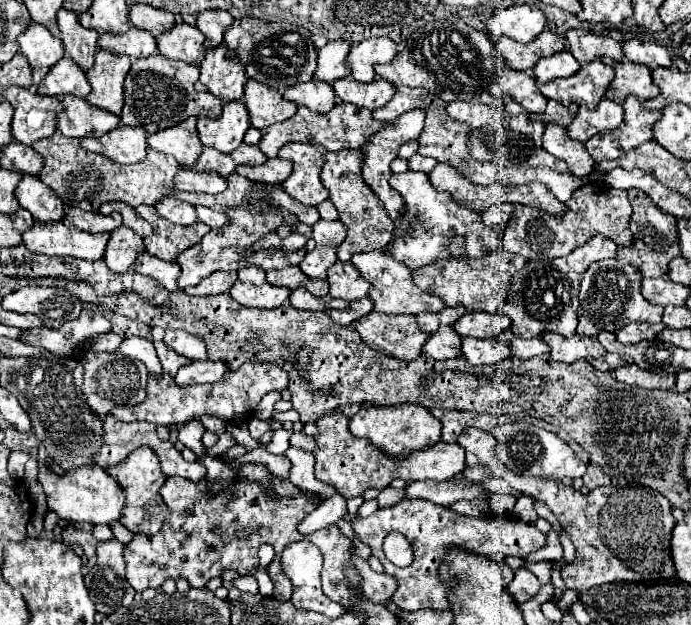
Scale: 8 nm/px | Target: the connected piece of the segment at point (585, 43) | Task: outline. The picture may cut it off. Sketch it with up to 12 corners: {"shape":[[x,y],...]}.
{"shape":[[569,29],[569,51],[579,63],[603,55],[623,59],[621,43]]}

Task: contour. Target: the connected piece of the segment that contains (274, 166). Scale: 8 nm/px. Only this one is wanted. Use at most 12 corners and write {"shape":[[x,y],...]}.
{"shape":[[275,157],[259,167],[241,165],[235,173],[255,183],[283,183],[291,161]]}

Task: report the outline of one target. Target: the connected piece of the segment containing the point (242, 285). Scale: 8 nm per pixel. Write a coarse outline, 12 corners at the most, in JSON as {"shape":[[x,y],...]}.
{"shape":[[249,265],[237,271],[231,297],[245,307],[275,309],[289,289],[265,281],[265,271]]}

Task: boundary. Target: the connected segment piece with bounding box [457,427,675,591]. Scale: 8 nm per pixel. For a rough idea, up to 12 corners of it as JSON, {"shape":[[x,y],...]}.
{"shape":[[465,427],[467,467],[487,465],[543,501],[577,553],[569,589],[675,577],[671,503],[647,487],[583,495],[513,473],[495,437]]}

